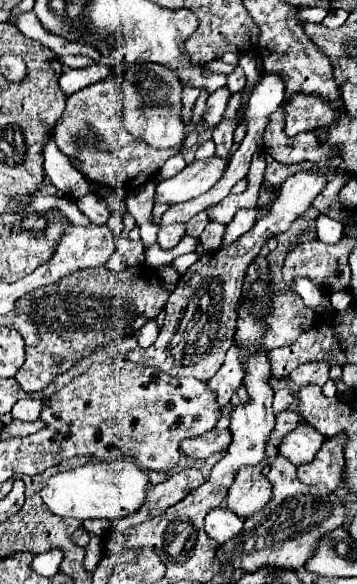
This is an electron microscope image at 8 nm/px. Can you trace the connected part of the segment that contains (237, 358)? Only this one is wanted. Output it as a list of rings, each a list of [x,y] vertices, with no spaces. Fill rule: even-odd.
[[[231,344],[227,350],[225,362],[219,368],[219,372],[207,382],[211,390],[217,392],[217,398],[221,398],[221,406],[227,406],[233,392],[241,386],[243,376],[245,376],[245,366],[243,366],[243,352],[237,344]]]

